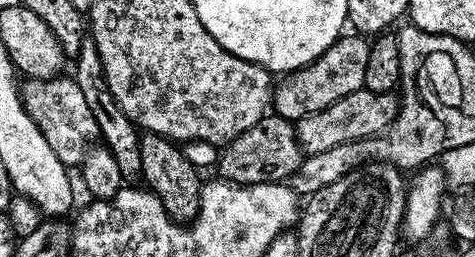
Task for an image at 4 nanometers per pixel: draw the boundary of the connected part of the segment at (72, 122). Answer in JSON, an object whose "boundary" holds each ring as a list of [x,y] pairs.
{"boundary":[[[67,75],[50,77],[47,81],[26,80],[20,88],[24,114],[35,123],[50,156],[63,167],[82,164],[87,150],[100,136],[96,120],[89,110],[79,85]]]}

